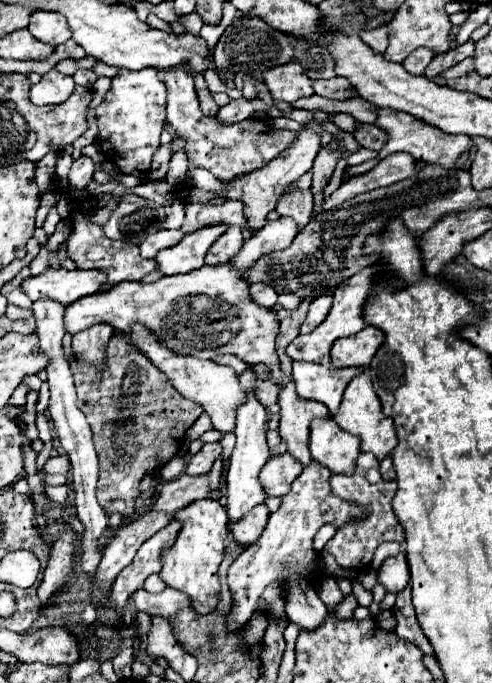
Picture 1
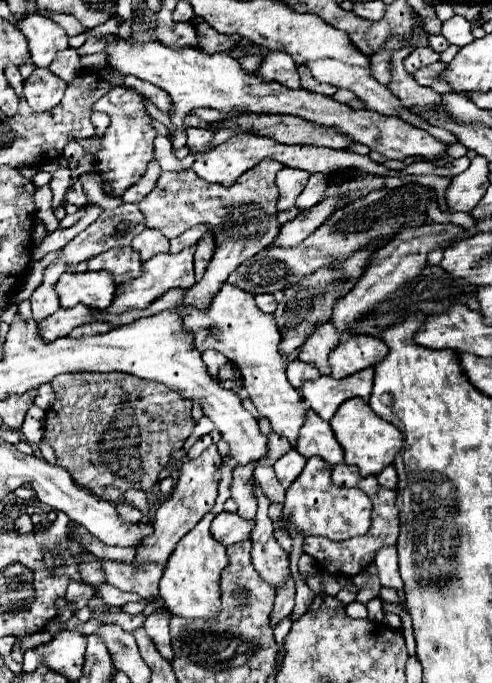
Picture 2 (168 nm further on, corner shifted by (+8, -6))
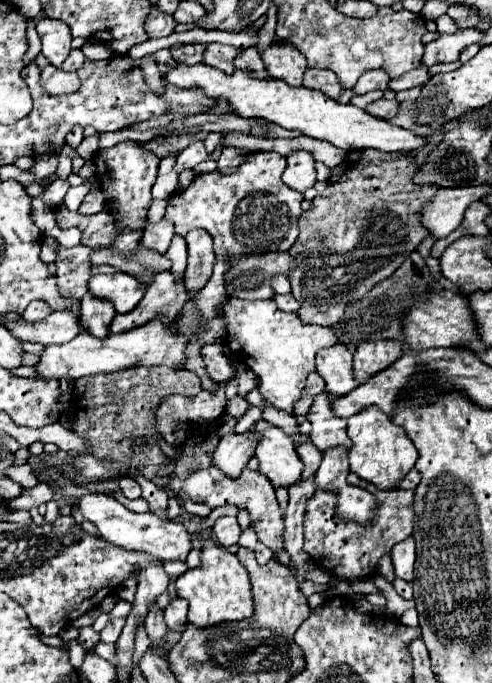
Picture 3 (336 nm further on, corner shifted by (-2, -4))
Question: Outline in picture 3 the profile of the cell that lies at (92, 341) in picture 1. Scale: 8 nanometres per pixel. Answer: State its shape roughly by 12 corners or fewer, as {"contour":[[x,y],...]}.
{"contour":[[81,300],[83,330],[107,336],[115,308],[105,300]]}

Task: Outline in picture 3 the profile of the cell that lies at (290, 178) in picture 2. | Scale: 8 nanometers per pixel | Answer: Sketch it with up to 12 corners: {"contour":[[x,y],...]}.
{"contour":[[309,152],[287,156],[283,182],[305,192],[317,172]]}

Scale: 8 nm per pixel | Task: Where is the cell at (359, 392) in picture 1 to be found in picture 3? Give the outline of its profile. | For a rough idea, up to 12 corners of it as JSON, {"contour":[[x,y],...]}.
{"contour":[[375,406],[347,420],[351,472],[397,488],[417,448]]}

